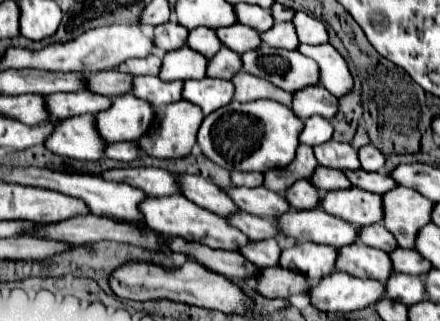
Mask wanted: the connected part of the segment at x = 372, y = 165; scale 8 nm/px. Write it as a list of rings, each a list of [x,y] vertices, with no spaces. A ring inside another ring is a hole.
[[[367,144],[367,146],[361,146],[357,152],[359,152],[359,162],[361,162],[361,168],[363,168],[363,170],[367,170],[367,172],[377,172],[377,170],[383,168],[385,156],[383,156],[375,146]]]

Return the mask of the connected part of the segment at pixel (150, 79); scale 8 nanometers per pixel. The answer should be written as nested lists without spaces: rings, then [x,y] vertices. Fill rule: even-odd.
[[[135,76],[133,96],[147,100],[153,108],[165,108],[181,98],[183,82],[163,82],[157,76]]]

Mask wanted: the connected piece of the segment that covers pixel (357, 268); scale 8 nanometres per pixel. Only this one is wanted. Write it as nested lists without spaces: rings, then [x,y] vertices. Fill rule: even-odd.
[[[351,244],[337,250],[339,260],[335,262],[335,270],[347,272],[357,278],[373,278],[385,282],[391,274],[391,260],[387,252],[369,248],[365,244]]]

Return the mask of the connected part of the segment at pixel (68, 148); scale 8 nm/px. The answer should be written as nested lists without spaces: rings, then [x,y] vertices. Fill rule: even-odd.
[[[93,114],[71,116],[63,120],[47,120],[53,124],[53,134],[43,142],[47,150],[57,156],[73,160],[99,160],[103,158],[103,138],[95,132]]]

